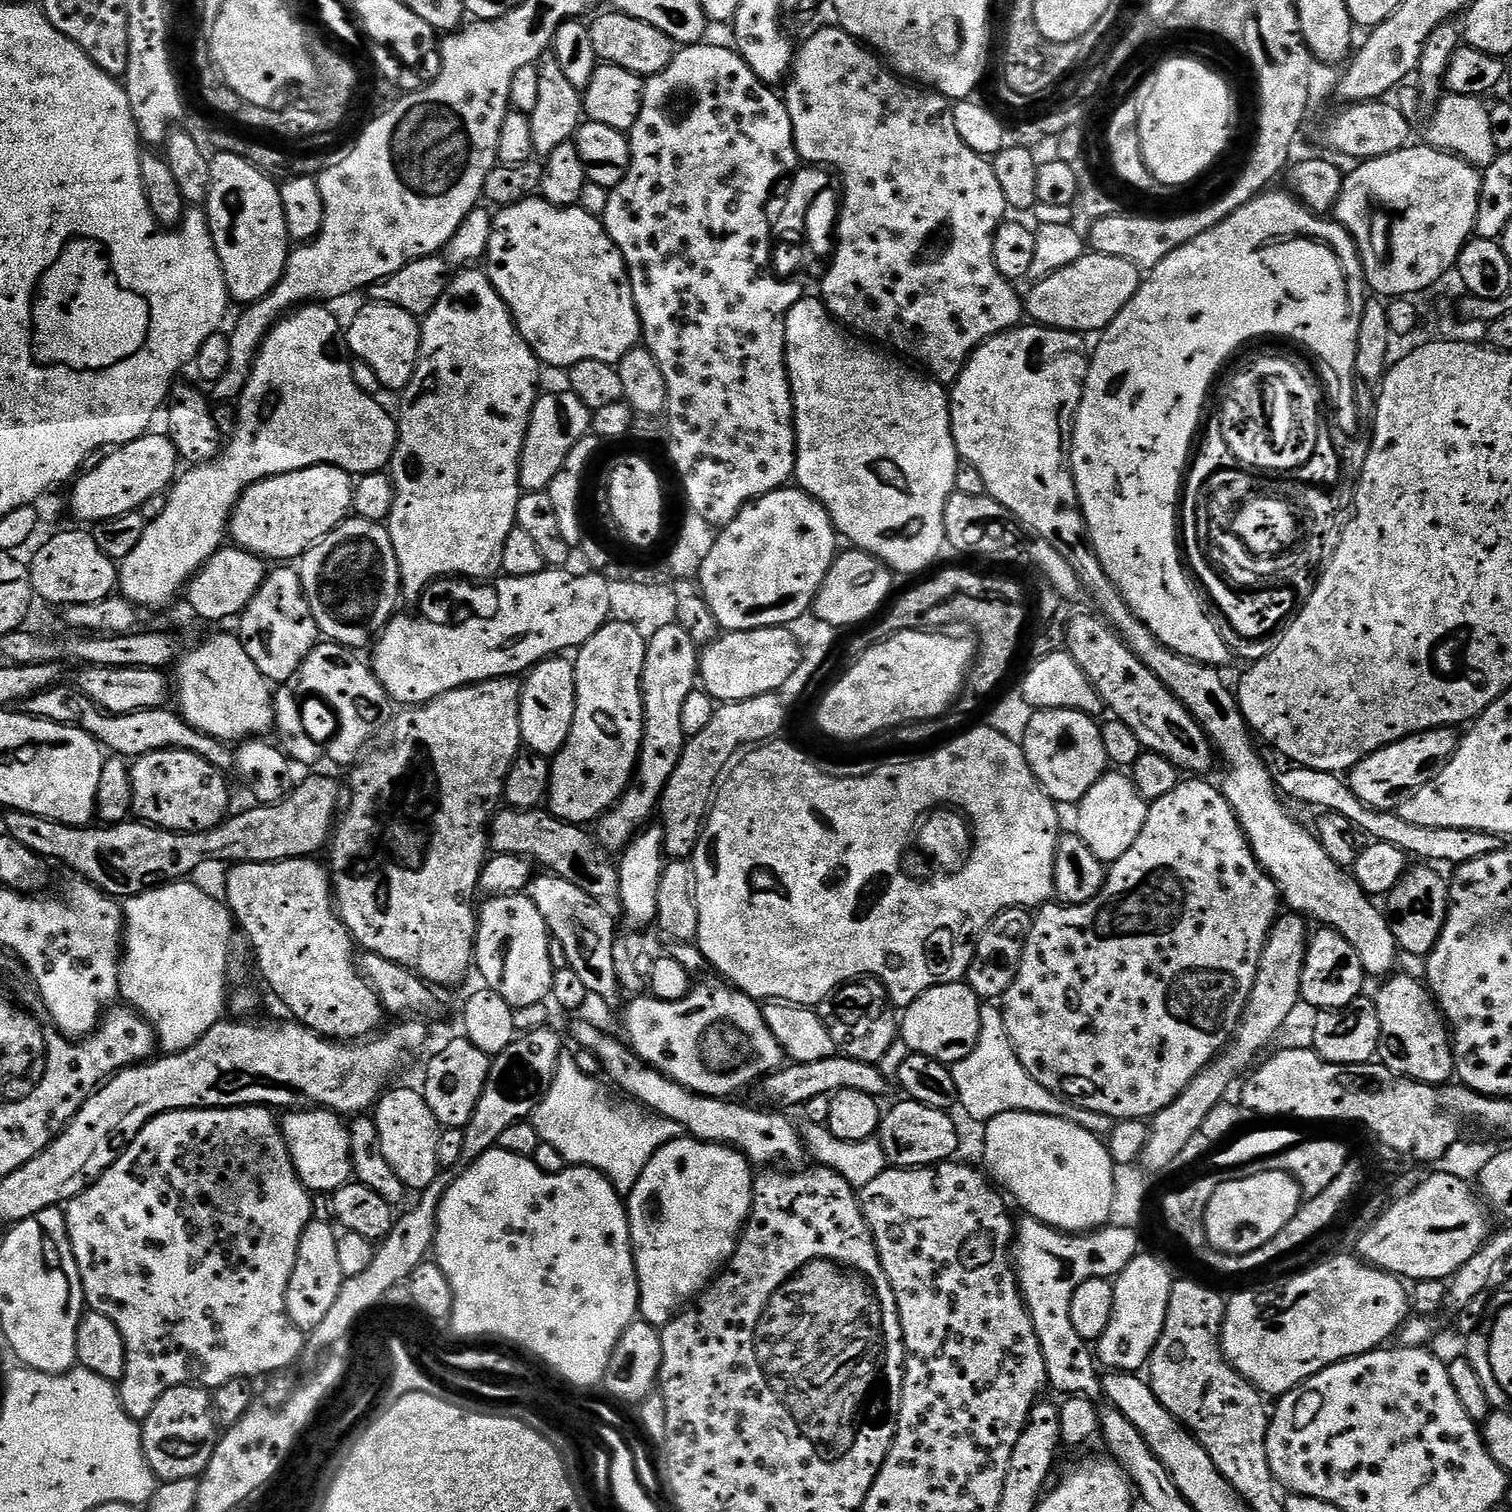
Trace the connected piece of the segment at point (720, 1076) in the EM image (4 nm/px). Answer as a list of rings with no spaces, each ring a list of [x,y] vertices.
[[[697,983],[686,998],[666,1002],[651,994],[628,1004],[623,1039],[629,1048],[674,1082],[699,1096],[732,1098],[785,1063],[778,1038],[766,1026],[763,1007],[727,983]]]

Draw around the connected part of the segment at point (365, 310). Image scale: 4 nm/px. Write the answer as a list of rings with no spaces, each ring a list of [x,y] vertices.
[[[367,302],[356,312],[352,325],[346,328],[346,348],[353,357],[366,366],[371,366],[378,374],[381,389],[403,393],[416,373],[416,363],[420,361],[421,321],[398,306],[379,302]]]

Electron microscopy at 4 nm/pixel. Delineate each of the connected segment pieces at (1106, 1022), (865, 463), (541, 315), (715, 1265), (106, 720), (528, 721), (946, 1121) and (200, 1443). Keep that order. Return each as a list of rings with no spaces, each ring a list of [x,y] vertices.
[[[1184,778],[1176,785],[1174,790],[1170,790],[1170,794],[1166,794],[1162,798],[1151,801],[1148,809],[1148,817],[1146,818],[1146,826],[1142,826],[1142,834],[1138,834],[1138,842],[1134,842],[1134,846],[1130,846],[1130,850],[1126,850],[1126,854],[1122,854],[1122,858],[1118,858],[1107,869],[1104,885],[1102,890],[1094,898],[1090,898],[1090,902],[1085,904],[1066,904],[1059,902],[1049,902],[1039,909],[1033,915],[1032,929],[1028,931],[1028,937],[1024,940],[1024,953],[1020,959],[1018,966],[1018,974],[1014,978],[1014,982],[1006,989],[1002,997],[1002,1011],[1005,1020],[1006,1033],[1009,1034],[1009,1040],[1012,1043],[1014,1054],[1017,1055],[1018,1062],[1029,1072],[1030,1077],[1048,1091],[1052,1091],[1054,1095],[1061,1096],[1066,1100],[1071,1100],[1078,1107],[1084,1107],[1086,1110],[1094,1110],[1098,1114],[1106,1114],[1113,1120],[1119,1122],[1121,1120],[1142,1120],[1147,1121],[1149,1118],[1157,1116],[1166,1106],[1170,1106],[1170,1102],[1174,1102],[1174,1098],[1178,1098],[1178,1094],[1182,1094],[1182,1090],[1186,1090],[1186,1086],[1193,1080],[1199,1072],[1210,1061],[1216,1059],[1217,1055],[1224,1050],[1224,1045],[1228,1043],[1231,1035],[1235,1032],[1240,1024],[1242,1014],[1248,1005],[1250,994],[1254,990],[1254,978],[1258,974],[1258,962],[1262,958],[1262,950],[1268,941],[1268,931],[1272,928],[1272,923],[1276,921],[1276,917],[1282,908],[1282,897],[1280,891],[1276,889],[1276,884],[1272,877],[1268,875],[1268,871],[1256,861],[1256,856],[1252,853],[1252,849],[1248,846],[1248,839],[1244,837],[1242,826],[1238,822],[1238,818],[1234,814],[1234,810],[1228,805],[1228,800],[1224,796],[1223,791],[1219,787],[1216,788],[1212,784],[1207,784],[1204,778]]]
[[[823,299],[801,300],[788,311],[786,318],[786,346],[784,357],[788,363],[788,381],[792,387],[792,405],[796,415],[796,470],[795,483],[806,494],[810,494],[822,507],[828,511],[833,526],[837,533],[849,540],[853,549],[860,549],[876,556],[884,564],[887,564],[893,573],[899,572],[924,572],[927,573],[932,563],[940,556],[940,551],[945,551],[944,539],[944,515],[946,514],[946,502],[956,491],[956,472],[960,469],[961,459],[956,451],[954,434],[952,433],[952,409],[950,396],[945,385],[937,380],[929,378],[923,371],[909,366],[903,359],[895,360],[884,352],[879,352],[871,343],[857,338],[847,327],[841,326],[824,307]]]
[[[543,198],[523,200],[517,204],[511,204],[500,208],[492,217],[492,229],[490,230],[490,246],[486,257],[486,271],[494,290],[506,302],[506,306],[512,311],[512,317],[516,323],[516,329],[522,334],[522,338],[532,348],[541,365],[570,369],[578,362],[597,360],[607,364],[617,365],[620,359],[631,350],[637,347],[642,340],[642,329],[640,327],[640,315],[634,302],[632,283],[628,277],[628,269],[624,267],[624,259],[618,250],[618,246],[610,238],[610,234],[604,228],[604,221],[601,217],[590,214],[586,209],[579,206],[570,208],[559,208]]]
[[[681,1138],[670,1140],[668,1143],[663,1144],[654,1154],[654,1158],[650,1158],[646,1170],[642,1170],[642,1178],[638,1178],[634,1190],[627,1193],[626,1196],[628,1225],[632,1231],[632,1251],[636,1258],[636,1276],[640,1280],[639,1315],[648,1324],[655,1324],[657,1326],[669,1324],[672,1317],[677,1315],[689,1302],[695,1301],[696,1297],[716,1279],[724,1265],[731,1260],[736,1249],[736,1243],[740,1240],[740,1233],[743,1232],[745,1224],[748,1223],[748,1215],[752,1212],[753,1183],[754,1168],[748,1157],[742,1155],[737,1148],[733,1148],[727,1144],[708,1144],[704,1140]]]
[[[64,687],[48,688],[45,692],[39,692],[33,696],[26,704],[27,715],[34,716],[38,720],[63,724],[66,728],[80,728],[87,736],[93,736],[97,744],[117,756],[135,758],[151,752],[160,752],[163,748],[181,748],[206,758],[206,762],[210,762],[215,768],[228,770],[233,767],[233,749],[227,743],[215,740],[213,736],[194,730],[184,721],[179,711],[168,712],[167,707],[162,707],[114,716],[105,712],[90,698],[86,698],[80,693],[79,688]]]
[[[568,658],[541,660],[527,673],[520,690],[520,739],[523,747],[549,758],[562,750],[576,709],[576,665]]]
[[[907,1098],[901,1099],[901,1104],[896,1104],[892,1109],[885,1111],[883,1115],[880,1117],[880,1130],[878,1133],[878,1139],[880,1145],[882,1146],[882,1150],[886,1154],[886,1158],[888,1159],[889,1165],[894,1168],[927,1168],[930,1164],[943,1164],[945,1162],[951,1161],[953,1159],[952,1156],[956,1151],[960,1148],[960,1132],[956,1129],[956,1124],[951,1120],[951,1115],[948,1112],[943,1112],[942,1110],[938,1110],[937,1108],[931,1108],[930,1106],[926,1106],[922,1102],[918,1102],[917,1100],[909,1100]]]
[[[195,1383],[179,1384],[166,1390],[154,1410],[142,1422],[140,1441],[144,1457],[152,1467],[157,1481],[201,1477],[210,1462],[218,1441],[216,1414],[212,1410],[212,1392]]]

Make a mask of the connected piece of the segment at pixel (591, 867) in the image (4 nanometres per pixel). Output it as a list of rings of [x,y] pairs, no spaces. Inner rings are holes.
[[[501,807],[490,821],[490,848],[493,853],[503,854],[509,858],[523,858],[537,865],[540,863],[544,867],[541,869],[586,890],[586,894],[590,894],[595,900],[608,902],[611,896],[613,899],[620,895],[619,867],[614,863],[613,857],[600,847],[597,837],[593,833],[591,836],[588,830],[579,824],[567,824],[564,820],[559,820],[547,810]]]

